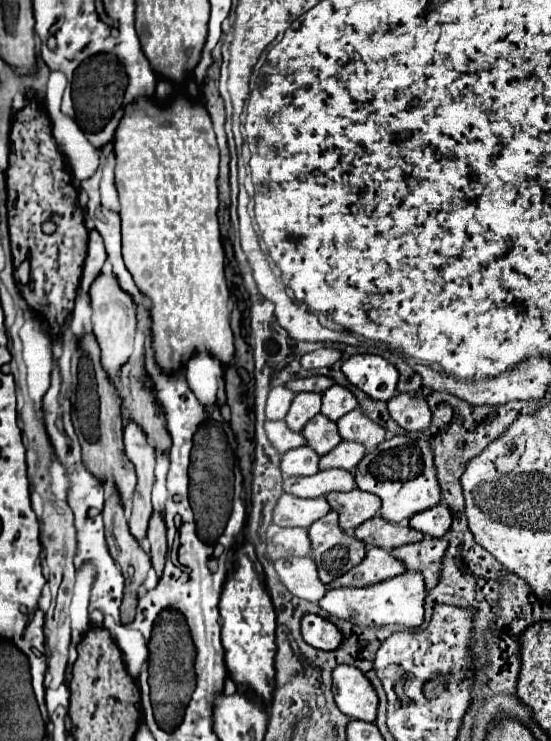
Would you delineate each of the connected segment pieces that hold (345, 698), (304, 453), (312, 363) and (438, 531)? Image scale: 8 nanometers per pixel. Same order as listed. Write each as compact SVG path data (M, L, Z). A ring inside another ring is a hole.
M355 666L333 670L333 694L339 710L353 720L373 722L377 714L377 694L371 682Z
M309 446L289 450L281 456L281 472L283 476L309 476L315 474L319 456Z
M319 348L313 350L309 354L305 354L301 358L301 366L305 370L313 370L313 368L323 368L323 366L333 366L337 360L341 358L341 352L335 348Z
M439 504L423 510L421 514L415 514L409 520L409 526L423 532L425 538L443 538L451 526L451 512L447 510L447 506Z

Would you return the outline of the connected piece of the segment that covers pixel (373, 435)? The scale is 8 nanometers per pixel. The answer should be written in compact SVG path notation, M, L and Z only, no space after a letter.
M359 408L351 410L343 418L337 420L337 428L343 440L353 440L363 444L367 450L373 450L377 444L385 440L385 430L369 420Z

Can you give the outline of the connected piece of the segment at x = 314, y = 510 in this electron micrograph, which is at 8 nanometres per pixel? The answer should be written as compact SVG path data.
M283 494L273 510L273 522L279 526L299 526L309 528L315 520L323 518L331 508L327 506L325 496L319 498L295 498Z

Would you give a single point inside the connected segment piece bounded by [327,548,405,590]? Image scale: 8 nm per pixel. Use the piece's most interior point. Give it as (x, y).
(379, 565)

